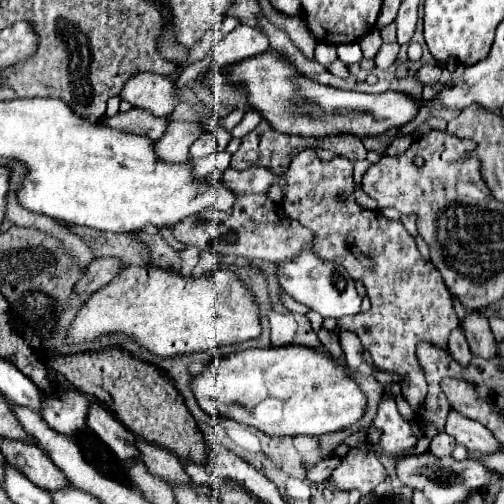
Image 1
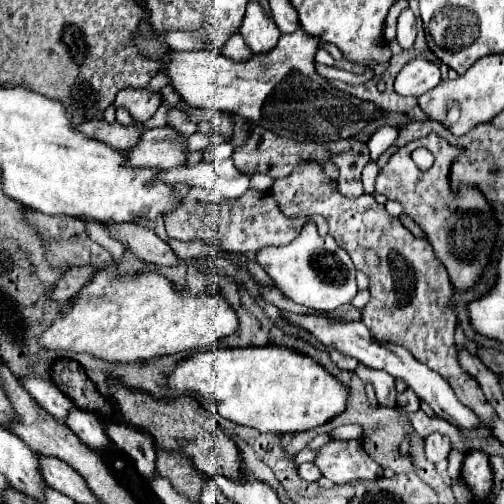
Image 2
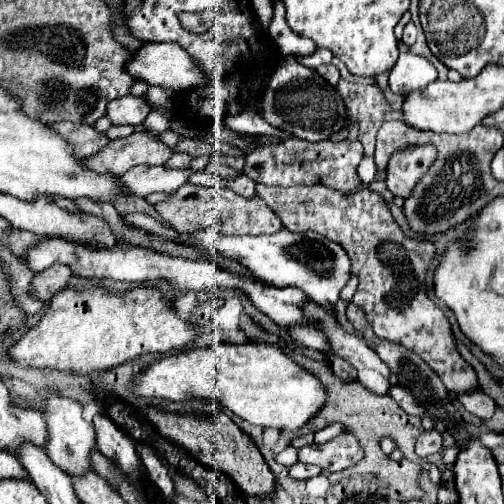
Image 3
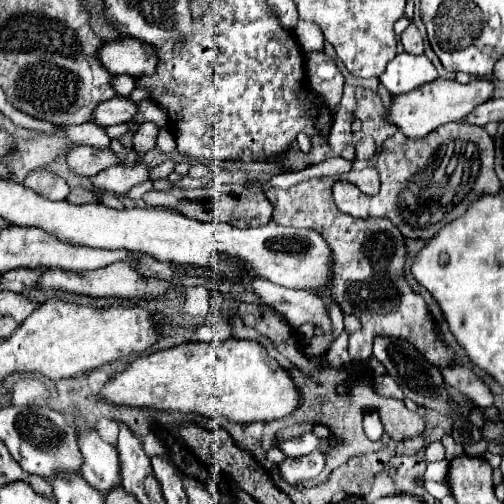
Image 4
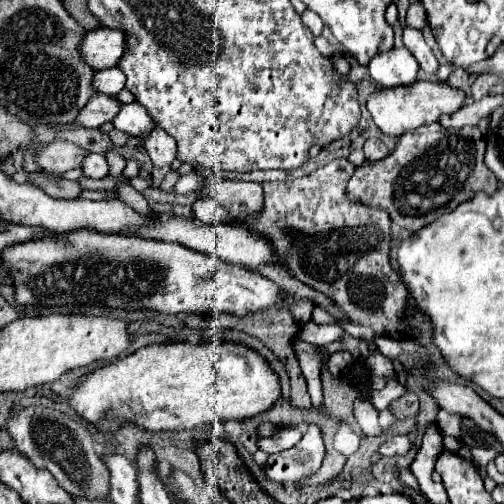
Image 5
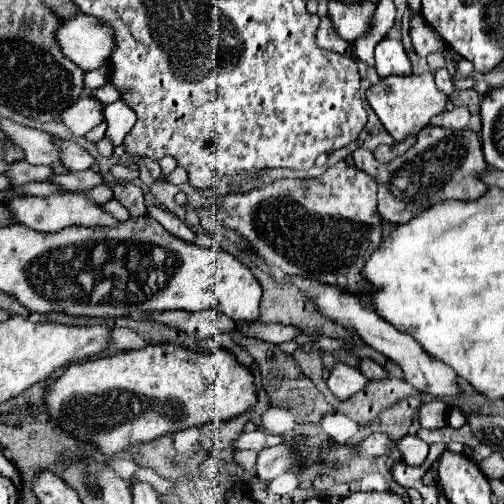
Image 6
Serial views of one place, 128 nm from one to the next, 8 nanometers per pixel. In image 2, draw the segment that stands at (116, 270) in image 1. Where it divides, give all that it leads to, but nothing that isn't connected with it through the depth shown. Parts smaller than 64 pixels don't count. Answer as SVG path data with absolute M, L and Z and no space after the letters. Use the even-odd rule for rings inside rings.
M80 266L80 268L70 268L54 286L52 298L56 302L66 302L70 300L76 292L80 292L80 288L84 288L84 284L88 284L92 278L96 276L96 268L94 266Z

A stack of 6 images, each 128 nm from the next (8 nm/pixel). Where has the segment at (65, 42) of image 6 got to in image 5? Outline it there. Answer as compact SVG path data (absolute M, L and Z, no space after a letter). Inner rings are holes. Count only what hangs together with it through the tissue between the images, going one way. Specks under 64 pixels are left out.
M98 28L86 32L80 50L90 68L106 70L106 68L114 68L122 60L124 52L128 50L128 44L122 32Z

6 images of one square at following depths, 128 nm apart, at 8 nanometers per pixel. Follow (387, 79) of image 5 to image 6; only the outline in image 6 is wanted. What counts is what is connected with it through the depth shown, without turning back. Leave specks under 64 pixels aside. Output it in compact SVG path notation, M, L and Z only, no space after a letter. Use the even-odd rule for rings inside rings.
M390 38L380 40L374 52L374 58L376 58L374 68L380 78L412 74L412 62L406 56L406 50L400 40L390 40Z

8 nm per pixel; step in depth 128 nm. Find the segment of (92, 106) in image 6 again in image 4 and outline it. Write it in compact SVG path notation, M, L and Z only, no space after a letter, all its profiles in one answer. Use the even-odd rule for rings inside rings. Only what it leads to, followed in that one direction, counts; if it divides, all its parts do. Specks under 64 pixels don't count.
M114 96L94 110L94 122L100 126L114 126L130 122L138 114L138 104L124 96Z

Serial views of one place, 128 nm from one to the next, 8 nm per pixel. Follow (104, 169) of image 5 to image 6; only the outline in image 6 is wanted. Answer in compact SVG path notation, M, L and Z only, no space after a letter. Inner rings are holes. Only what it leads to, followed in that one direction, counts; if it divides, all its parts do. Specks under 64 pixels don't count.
M54 138L56 144L62 150L62 164L68 166L72 172L80 172L80 170L90 170L96 164L96 158L90 156L82 146L78 146L76 142L70 140L60 140Z

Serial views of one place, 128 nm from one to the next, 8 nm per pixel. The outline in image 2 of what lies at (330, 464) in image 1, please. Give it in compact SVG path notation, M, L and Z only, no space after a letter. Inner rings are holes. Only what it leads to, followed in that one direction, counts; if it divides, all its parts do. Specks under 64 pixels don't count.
M310 462L310 464L300 464L298 474L300 474L300 478L304 478L304 480L308 480L308 482L316 482L316 480L322 476L322 472L320 472L312 462Z

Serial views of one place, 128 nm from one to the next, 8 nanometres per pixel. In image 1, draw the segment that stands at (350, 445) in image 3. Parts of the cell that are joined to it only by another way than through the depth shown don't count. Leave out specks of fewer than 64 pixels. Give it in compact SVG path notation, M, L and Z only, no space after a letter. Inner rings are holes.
M370 444L352 448L340 468L332 472L332 480L340 490L358 490L360 494L370 494L374 488L386 480L386 468L382 466L378 454Z

